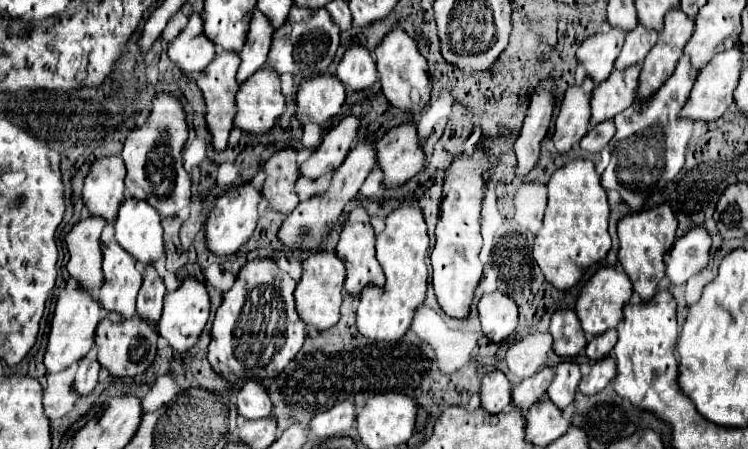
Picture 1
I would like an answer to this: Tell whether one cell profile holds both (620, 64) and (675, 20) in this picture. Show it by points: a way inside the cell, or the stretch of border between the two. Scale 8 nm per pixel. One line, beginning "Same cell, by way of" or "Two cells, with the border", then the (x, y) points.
Two cells, with the border (640, 66), (644, 62), (645, 56), (647, 56), (647, 54), (653, 49), (653, 46), (655, 46), (655, 44), (657, 43), (658, 33)

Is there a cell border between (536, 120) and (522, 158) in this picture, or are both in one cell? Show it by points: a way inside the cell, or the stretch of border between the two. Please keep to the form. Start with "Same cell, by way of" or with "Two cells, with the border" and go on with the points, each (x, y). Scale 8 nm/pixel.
Same cell, by way of (527, 139)

